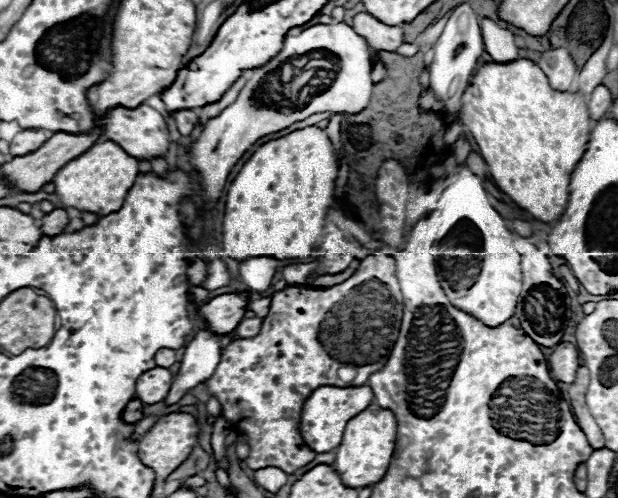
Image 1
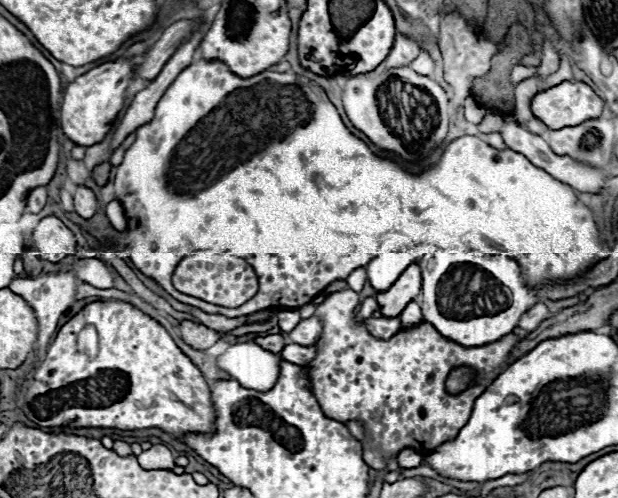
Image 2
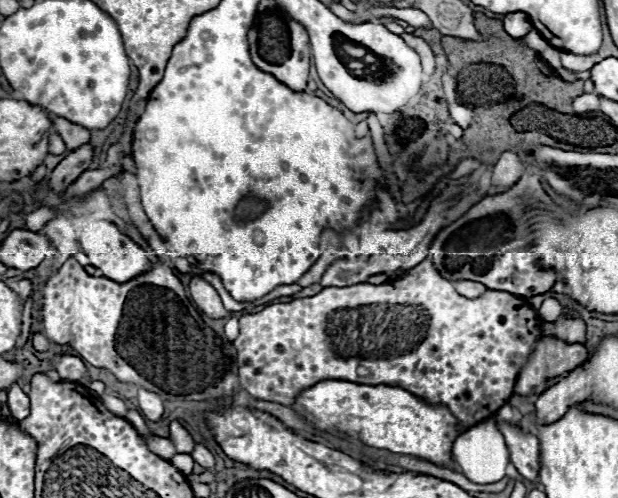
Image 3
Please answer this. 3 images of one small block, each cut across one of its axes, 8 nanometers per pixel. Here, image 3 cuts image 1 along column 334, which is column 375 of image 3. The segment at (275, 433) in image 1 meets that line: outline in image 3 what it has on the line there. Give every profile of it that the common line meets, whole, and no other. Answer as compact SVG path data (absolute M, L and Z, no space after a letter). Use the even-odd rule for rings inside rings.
M424 260L420 264L416 264L414 268L406 270L406 274L402 274L396 280L384 282L384 284L368 284L368 282L360 282L360 284L352 284L352 286L344 286L344 288L336 288L336 286L328 286L322 288L318 294L308 296L308 298L296 298L292 302L284 302L284 304L270 304L264 310L256 312L256 314L244 314L240 316L240 334L234 340L234 346L238 350L236 362L240 366L238 374L240 374L240 384L242 388L252 394L258 400L266 400L266 402L278 402L284 406L292 406L298 398L298 394L322 380L346 380L346 382L358 382L358 384L388 384L388 386L398 386L404 388L420 398L424 398L430 404L444 404L452 410L452 414L464 424L464 426L474 426L490 416L494 416L498 412L498 408L502 404L508 402L508 398L512 396L512 388L516 382L516 376L522 368L522 364L526 362L530 350L534 348L534 344L540 340L540 320L538 314L528 306L528 302L524 298L512 296L510 292L496 292L496 290L486 290L484 296L478 298L466 298L460 296L452 282L444 280L436 268L432 266L430 260ZM358 366L366 366L372 370L372 374L368 376L358 376L356 368Z

